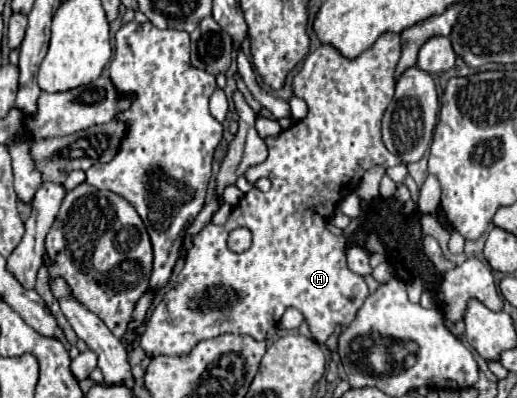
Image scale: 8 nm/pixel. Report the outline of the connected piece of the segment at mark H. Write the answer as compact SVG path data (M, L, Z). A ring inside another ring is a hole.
M384 33L384 35L380 35L380 39L378 39L370 49L366 49L360 57L356 57L356 59L346 59L346 57L342 57L336 49L326 47L326 45L318 47L316 51L312 51L312 53L306 57L306 61L302 63L300 73L294 75L292 93L294 93L296 97L300 97L300 99L306 101L306 105L308 105L308 115L306 115L302 121L296 121L294 125L290 125L288 129L284 129L282 133L278 133L276 137L266 137L266 139L264 139L266 145L268 145L268 157L266 157L266 161L260 163L260 165L254 165L252 169L248 169L248 173L244 173L246 179L248 179L250 183L254 183L254 181L260 179L260 177L268 177L270 183L272 183L270 191L264 193L264 191L260 191L260 189L254 187L254 189L248 191L248 193L240 199L240 203L232 209L232 213L230 213L230 217L228 217L228 221L226 221L224 225L218 227L218 225L212 225L212 223L210 223L208 227L204 227L204 229L198 233L198 237L194 239L192 249L186 253L186 261L184 261L182 271L180 271L178 277L176 277L176 285L174 285L170 291L166 291L166 293L162 295L162 299L158 301L158 305L152 309L152 313L150 313L150 317L148 317L146 329L144 329L142 337L140 337L140 347L146 351L146 355L186 355L198 341L212 339L212 337L218 337L218 335L224 335L224 333L252 335L254 339L262 341L262 339L266 337L268 329L274 327L274 325L282 319L282 315L284 315L284 311L286 311L288 307L294 307L294 309L302 311L306 323L310 325L312 337L314 337L318 343L324 343L324 341L336 331L336 327L348 327L348 325L356 319L356 313L360 311L360 305L364 305L364 301L366 301L366 297L370 295L370 291L368 291L366 279L360 277L358 273L352 273L352 271L348 269L348 265L346 265L346 237L344 237L344 235L334 235L334 233L330 233L326 225L328 225L330 217L334 215L336 205L338 205L352 189L358 187L358 183L360 183L362 175L366 173L366 169L376 167L376 165L382 165L382 167L388 169L388 167L394 167L394 165L400 165L400 163L402 163L400 157L392 155L392 153L384 147L382 137L380 137L380 121L382 121L382 115L384 115L384 111L386 111L386 107L388 107L388 101L394 97L394 71L396 71L398 59L400 59L400 35L396 35L396 33ZM236 227L246 227L246 229L252 231L252 245L250 245L250 249L246 249L246 251L242 251L242 253L234 253L234 251L228 247L228 235L230 235Z

